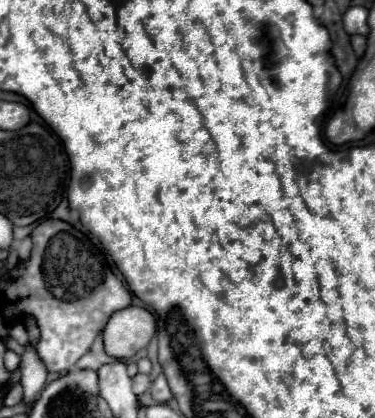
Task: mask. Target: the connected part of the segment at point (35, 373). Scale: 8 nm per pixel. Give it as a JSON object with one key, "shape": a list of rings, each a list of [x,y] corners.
{"shape":[[[34,350],[22,354],[22,371],[20,384],[23,386],[23,401],[31,402],[46,386],[47,370],[38,360]]]}

